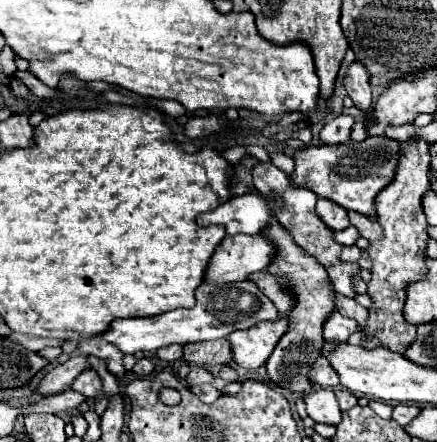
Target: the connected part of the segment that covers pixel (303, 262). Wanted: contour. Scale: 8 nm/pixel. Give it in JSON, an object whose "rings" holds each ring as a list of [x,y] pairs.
{"rings":[[[273,223],[271,227],[267,227],[263,231],[263,235],[267,235],[277,245],[277,257],[273,259],[273,263],[269,265],[267,271],[273,275],[291,277],[291,287],[297,295],[297,307],[291,313],[287,313],[291,325],[289,325],[287,333],[281,337],[281,341],[277,343],[273,355],[269,357],[269,361],[265,365],[267,379],[293,393],[313,391],[313,383],[309,381],[309,371],[311,371],[313,363],[321,357],[321,343],[325,343],[323,335],[321,335],[321,327],[325,325],[325,319],[337,309],[335,291],[333,291],[329,275],[325,275],[325,267],[321,267],[321,263],[317,263],[317,259],[313,259],[313,255],[301,251],[301,247],[297,247],[293,243],[293,239],[283,231],[283,227],[279,223]]]}

